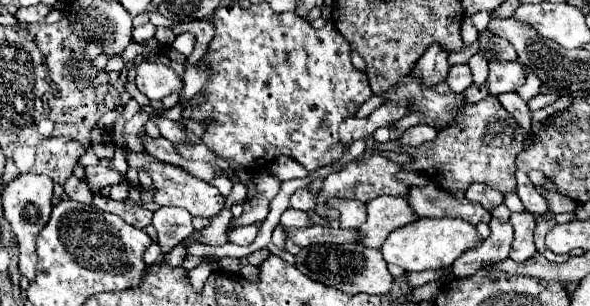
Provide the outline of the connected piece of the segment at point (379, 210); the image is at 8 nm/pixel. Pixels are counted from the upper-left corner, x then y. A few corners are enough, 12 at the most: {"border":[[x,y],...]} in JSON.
{"border":[[381,195],[367,203],[359,231],[367,247],[419,217],[405,197]]}

